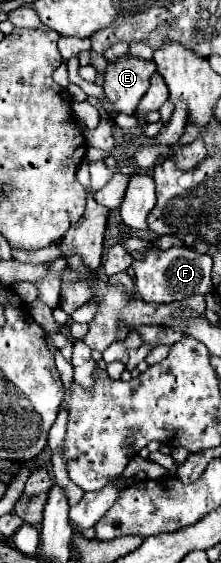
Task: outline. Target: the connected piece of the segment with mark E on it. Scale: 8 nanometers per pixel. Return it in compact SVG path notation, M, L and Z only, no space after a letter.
M130 54L108 62L102 86L108 100L118 108L118 112L132 114L138 108L140 98L150 88L150 76L154 70L154 60L136 58Z

